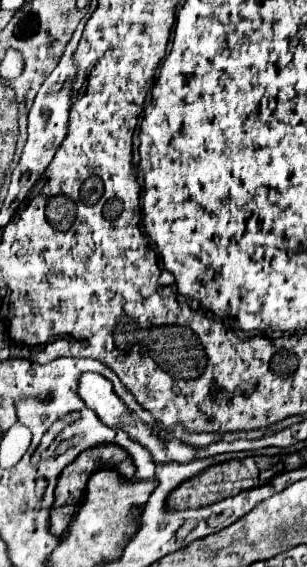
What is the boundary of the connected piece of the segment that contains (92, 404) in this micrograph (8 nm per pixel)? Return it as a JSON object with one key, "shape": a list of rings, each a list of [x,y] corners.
{"shape":[[[82,374],[78,394],[104,424],[122,428],[130,434],[130,410],[122,400],[118,400],[112,382],[100,374]]]}

